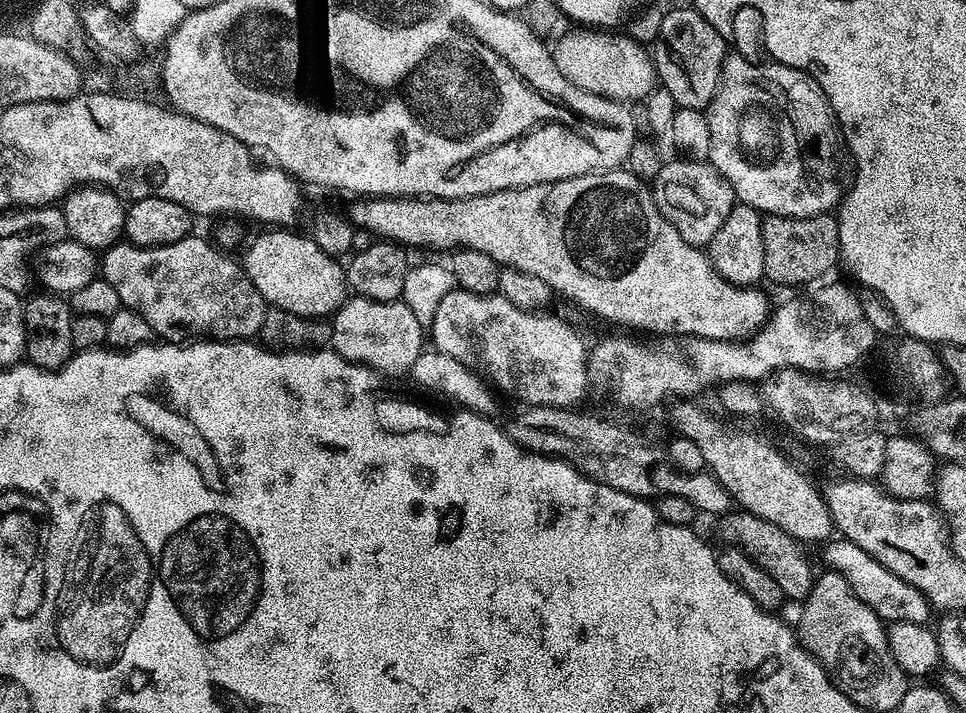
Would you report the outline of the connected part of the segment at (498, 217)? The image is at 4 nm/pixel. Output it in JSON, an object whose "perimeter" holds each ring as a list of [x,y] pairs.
{"perimeter":[[[629,170],[591,172],[565,180],[507,188],[481,196],[457,200],[378,196],[360,198],[350,211],[357,229],[373,232],[373,237],[412,248],[468,249],[489,255],[499,266],[513,268],[542,278],[557,297],[565,296],[580,308],[621,324],[657,332],[660,338],[697,336],[707,340],[739,340],[753,336],[767,322],[770,303],[756,286],[740,288],[726,282],[714,270],[707,251],[687,244],[658,210],[651,187]]]}

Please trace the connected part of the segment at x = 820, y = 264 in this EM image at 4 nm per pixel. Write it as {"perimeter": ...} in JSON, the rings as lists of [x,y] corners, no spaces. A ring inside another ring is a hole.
{"perimeter":[[[832,214],[811,216],[810,218],[790,218],[789,216],[763,217],[762,238],[764,239],[764,274],[776,284],[808,284],[819,281],[823,272],[828,272],[841,259],[840,235],[836,225],[837,217]]]}

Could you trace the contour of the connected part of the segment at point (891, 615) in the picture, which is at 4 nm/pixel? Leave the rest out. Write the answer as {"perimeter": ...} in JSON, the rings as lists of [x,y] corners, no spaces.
{"perimeter":[[[832,538],[823,545],[824,560],[829,569],[833,572],[840,572],[846,582],[850,582],[850,590],[859,600],[866,602],[878,618],[888,624],[897,624],[898,622],[914,622],[915,624],[928,624],[928,612],[930,605],[927,598],[921,592],[914,590],[910,582],[902,582],[898,574],[890,574],[882,562],[878,562],[866,550],[862,550],[854,542],[843,538]]]}

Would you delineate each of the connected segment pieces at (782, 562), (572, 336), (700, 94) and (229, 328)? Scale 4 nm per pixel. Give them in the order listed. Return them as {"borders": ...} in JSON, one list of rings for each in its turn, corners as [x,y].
{"borders":[[[[743,510],[729,511],[719,524],[723,543],[727,547],[737,548],[739,552],[745,552],[755,564],[762,566],[762,570],[766,570],[766,574],[770,574],[770,578],[774,578],[774,582],[782,586],[785,598],[802,602],[808,597],[814,579],[812,564],[804,557],[801,545],[790,534],[786,534],[786,530]]],[[[455,290],[439,302],[430,340],[437,352],[457,359],[493,389],[501,388],[525,400],[525,405],[572,408],[590,392],[588,352],[566,321],[544,315],[519,309],[501,294],[479,296]]],[[[695,7],[668,8],[662,18],[661,32],[654,43],[654,61],[659,83],[673,95],[673,100],[681,108],[707,109],[714,98],[716,87],[720,84],[720,71],[724,65],[726,49],[725,37]]],[[[190,234],[178,242],[157,248],[140,248],[136,244],[121,242],[107,249],[99,261],[102,279],[118,290],[123,307],[142,314],[150,322],[153,333],[164,342],[188,342],[193,338],[215,338],[220,342],[244,342],[260,331],[266,305],[262,294],[250,282],[243,267],[228,256],[223,256],[212,244],[197,234]]]]}

